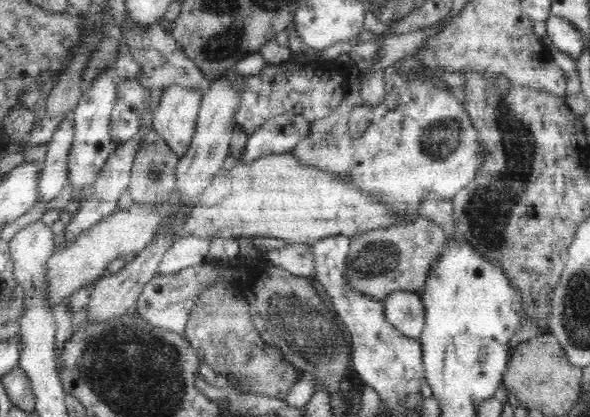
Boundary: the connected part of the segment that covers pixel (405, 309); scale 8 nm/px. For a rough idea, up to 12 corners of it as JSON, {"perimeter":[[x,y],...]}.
{"perimeter":[[395,291],[382,303],[388,324],[419,338],[425,326],[420,293]]}

